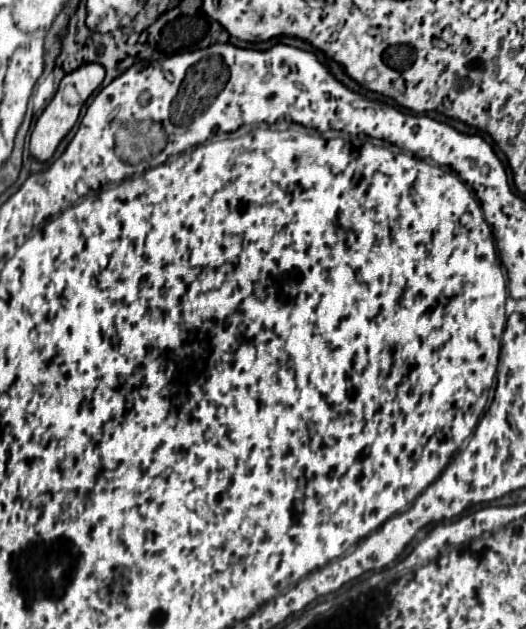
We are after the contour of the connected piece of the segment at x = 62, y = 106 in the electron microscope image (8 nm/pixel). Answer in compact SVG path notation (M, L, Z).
M57 91L57 95L51 99L51 103L35 123L35 129L31 133L31 155L41 163L51 161L57 145L73 129L77 119L79 105L69 107L67 103L63 103L61 93Z

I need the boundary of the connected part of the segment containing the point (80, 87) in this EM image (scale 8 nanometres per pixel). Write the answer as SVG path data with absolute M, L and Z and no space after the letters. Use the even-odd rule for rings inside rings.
M89 63L89 65L83 65L77 71L65 75L61 81L61 87L73 85L77 89L77 93L81 95L81 99L87 101L87 97L103 83L103 79L105 79L105 69L99 63Z

